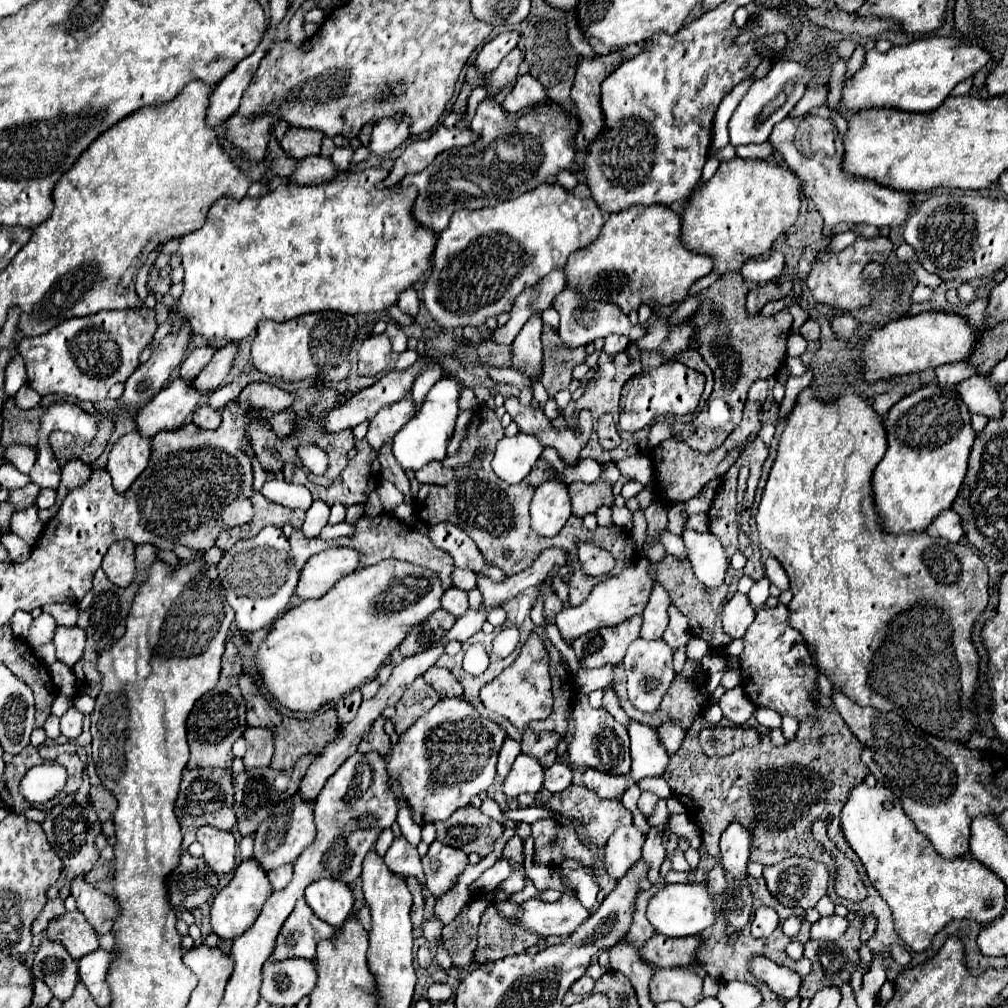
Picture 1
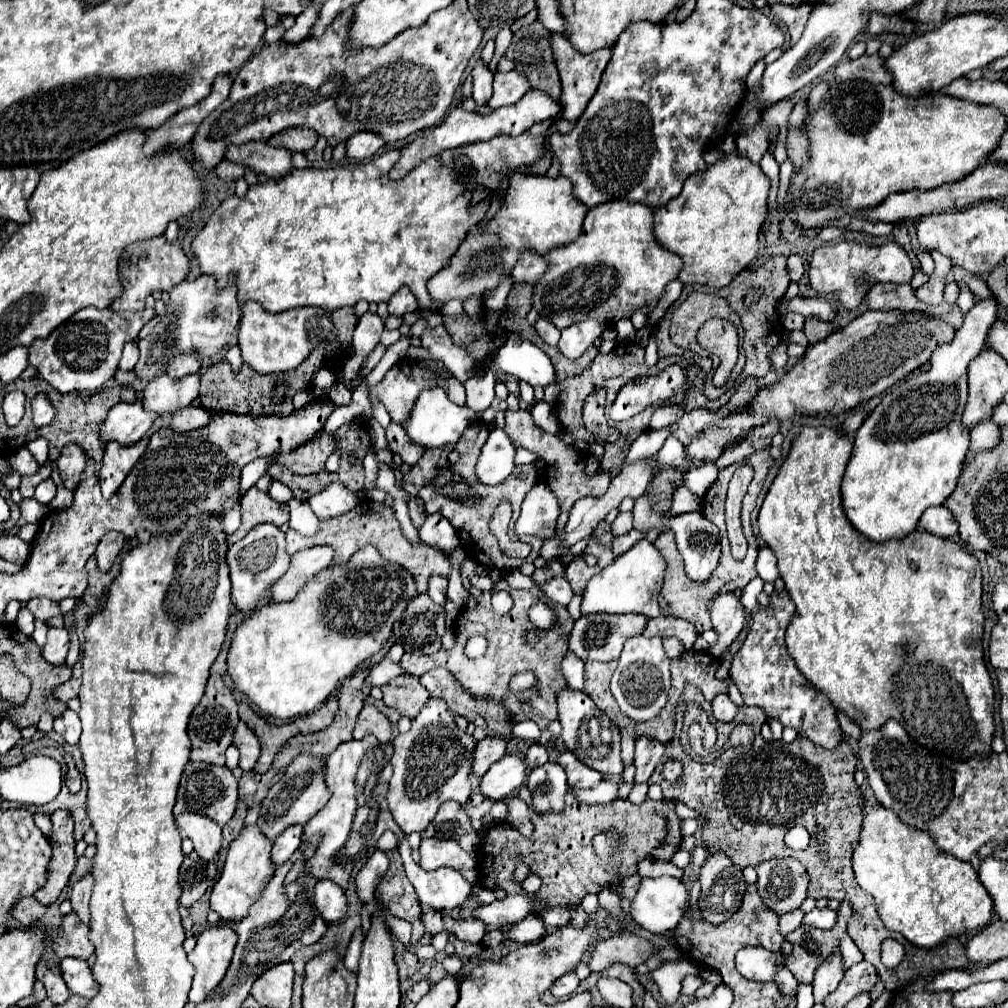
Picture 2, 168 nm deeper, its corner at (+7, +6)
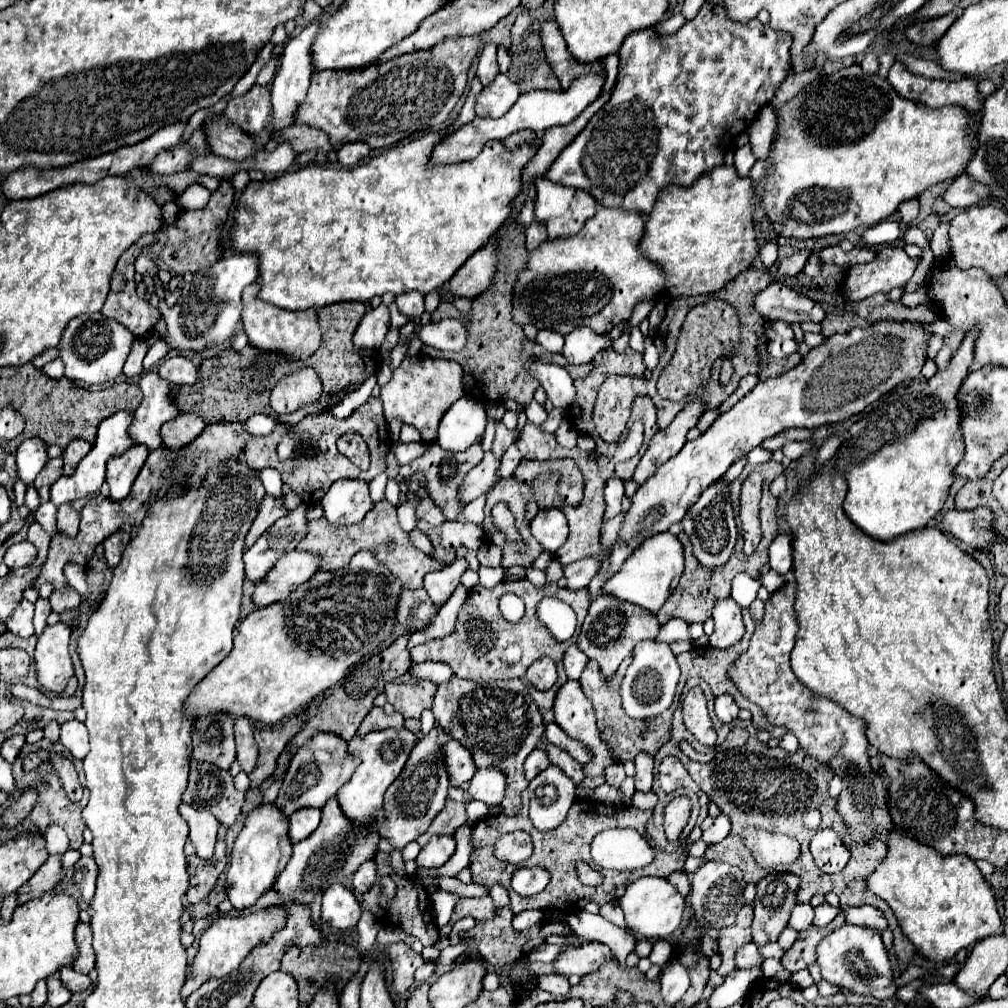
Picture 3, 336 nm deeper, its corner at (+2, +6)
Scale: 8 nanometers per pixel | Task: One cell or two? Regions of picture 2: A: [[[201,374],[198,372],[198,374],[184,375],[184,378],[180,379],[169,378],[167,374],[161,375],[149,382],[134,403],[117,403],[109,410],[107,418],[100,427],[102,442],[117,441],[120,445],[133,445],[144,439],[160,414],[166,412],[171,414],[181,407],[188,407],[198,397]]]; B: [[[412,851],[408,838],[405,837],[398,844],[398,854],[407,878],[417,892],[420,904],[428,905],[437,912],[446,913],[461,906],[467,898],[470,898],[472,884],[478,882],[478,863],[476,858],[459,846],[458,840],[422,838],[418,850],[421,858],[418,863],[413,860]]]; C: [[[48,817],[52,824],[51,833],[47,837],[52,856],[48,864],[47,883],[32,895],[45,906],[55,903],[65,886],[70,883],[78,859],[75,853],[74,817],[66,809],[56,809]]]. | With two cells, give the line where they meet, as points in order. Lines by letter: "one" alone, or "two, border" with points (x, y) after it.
A: two, border (140, 397), (142, 405), (146, 409), (153, 410), (159, 414)
B: two, border (417, 864), (429, 871), (439, 870), (444, 865), (451, 866), (471, 884)
C: one

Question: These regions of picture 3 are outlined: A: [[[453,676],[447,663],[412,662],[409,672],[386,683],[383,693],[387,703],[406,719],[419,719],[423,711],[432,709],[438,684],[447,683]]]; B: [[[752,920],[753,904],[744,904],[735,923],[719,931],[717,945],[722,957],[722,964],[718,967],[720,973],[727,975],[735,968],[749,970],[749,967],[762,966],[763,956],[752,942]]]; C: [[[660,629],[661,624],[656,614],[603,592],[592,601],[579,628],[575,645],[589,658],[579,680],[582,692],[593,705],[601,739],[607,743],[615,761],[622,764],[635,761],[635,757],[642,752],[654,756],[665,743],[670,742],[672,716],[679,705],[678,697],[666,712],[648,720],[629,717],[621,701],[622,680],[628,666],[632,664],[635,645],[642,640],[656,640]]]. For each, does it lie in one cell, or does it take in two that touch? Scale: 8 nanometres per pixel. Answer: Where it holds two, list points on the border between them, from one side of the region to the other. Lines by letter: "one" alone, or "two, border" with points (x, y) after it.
A: two, border (409, 672), (411, 671), (418, 677), (431, 679), (437, 684)
B: two, border (751, 942), (743, 944), (733, 954), (735, 967)
C: two, border (632, 656), (629, 655), (618, 666), (614, 676), (606, 681), (598, 663), (589, 660)

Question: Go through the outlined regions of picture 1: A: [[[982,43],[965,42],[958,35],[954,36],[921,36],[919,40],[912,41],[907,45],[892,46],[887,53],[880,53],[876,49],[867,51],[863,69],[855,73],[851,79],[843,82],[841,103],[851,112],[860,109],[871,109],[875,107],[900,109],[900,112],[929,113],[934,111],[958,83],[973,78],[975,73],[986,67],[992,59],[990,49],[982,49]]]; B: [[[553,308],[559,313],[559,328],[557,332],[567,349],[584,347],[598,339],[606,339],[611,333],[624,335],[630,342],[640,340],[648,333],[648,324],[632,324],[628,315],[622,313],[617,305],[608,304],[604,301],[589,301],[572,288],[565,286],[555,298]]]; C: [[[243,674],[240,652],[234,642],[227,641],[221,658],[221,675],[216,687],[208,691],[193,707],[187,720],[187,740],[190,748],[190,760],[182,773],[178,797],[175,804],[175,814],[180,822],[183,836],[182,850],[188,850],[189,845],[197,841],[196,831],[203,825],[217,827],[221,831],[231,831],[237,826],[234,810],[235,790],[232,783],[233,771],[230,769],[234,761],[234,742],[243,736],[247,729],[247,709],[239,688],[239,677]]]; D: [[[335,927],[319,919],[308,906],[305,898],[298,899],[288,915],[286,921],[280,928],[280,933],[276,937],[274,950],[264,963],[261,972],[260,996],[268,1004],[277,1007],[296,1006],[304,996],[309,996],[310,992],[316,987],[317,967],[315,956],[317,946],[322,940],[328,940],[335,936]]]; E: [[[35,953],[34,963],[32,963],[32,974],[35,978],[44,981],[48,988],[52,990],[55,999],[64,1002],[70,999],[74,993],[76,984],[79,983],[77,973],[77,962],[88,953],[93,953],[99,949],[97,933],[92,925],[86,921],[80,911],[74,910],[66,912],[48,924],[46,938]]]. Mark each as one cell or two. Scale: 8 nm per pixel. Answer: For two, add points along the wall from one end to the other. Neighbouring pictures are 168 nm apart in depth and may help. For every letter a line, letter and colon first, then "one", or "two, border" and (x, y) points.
A: one
B: one
C: two, border (187, 768), (210, 766), (229, 769)
D: two, border (269, 960), (302, 957), (313, 961)
E: two, border (45, 940), (60, 943), (76, 962)

